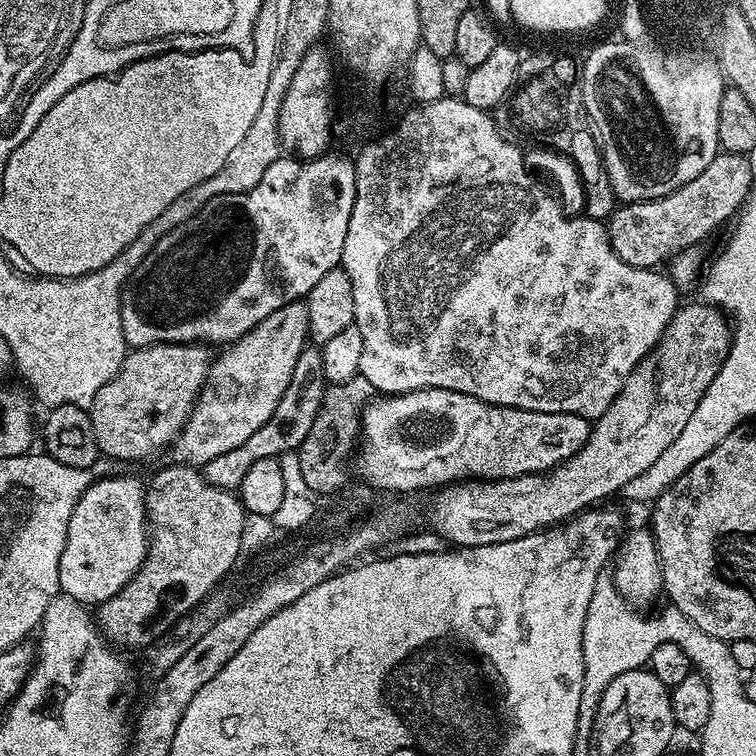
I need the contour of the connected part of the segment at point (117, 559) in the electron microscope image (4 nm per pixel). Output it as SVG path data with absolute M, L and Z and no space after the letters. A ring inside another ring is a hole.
M113 474L94 481L82 498L78 498L78 506L74 506L74 514L70 514L66 546L58 562L58 582L63 595L85 606L98 606L114 598L114 594L138 574L150 539L144 511L145 491L143 479Z

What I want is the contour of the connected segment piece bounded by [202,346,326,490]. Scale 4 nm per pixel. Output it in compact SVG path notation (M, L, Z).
M305 346L302 354L298 354L298 363L294 365L294 374L290 374L290 386L286 386L286 394L278 402L274 414L238 450L230 450L230 454L222 454L218 458L206 462L202 469L206 479L214 486L229 490L239 489L242 478L246 478L246 470L254 466L261 458L281 458L287 452L296 452L300 444L310 434L310 426L314 426L314 418L322 406L326 381L322 370L322 354L316 346Z

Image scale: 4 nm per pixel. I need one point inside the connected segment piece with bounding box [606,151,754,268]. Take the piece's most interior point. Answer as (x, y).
(645, 234)

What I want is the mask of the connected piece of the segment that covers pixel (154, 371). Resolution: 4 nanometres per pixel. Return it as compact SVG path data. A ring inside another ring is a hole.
M151 344L129 351L120 373L94 394L90 409L101 457L113 462L144 460L171 446L204 387L210 367L208 352L198 344Z

